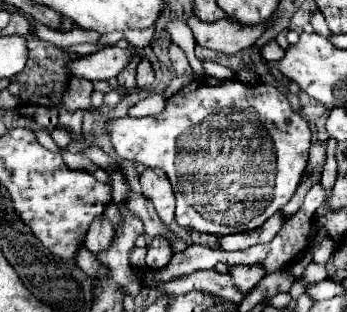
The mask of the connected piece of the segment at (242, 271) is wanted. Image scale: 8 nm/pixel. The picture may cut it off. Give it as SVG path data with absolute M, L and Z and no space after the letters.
M232 266L230 268L234 288L238 288L238 292L242 292L242 294L250 292L264 274L266 272L260 266Z

